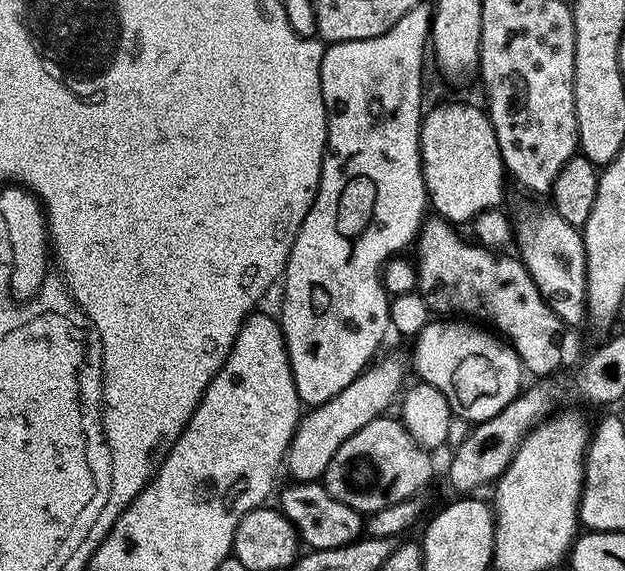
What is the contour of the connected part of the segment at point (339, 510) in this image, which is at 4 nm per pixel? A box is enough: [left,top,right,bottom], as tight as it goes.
[278,482,365,550]

